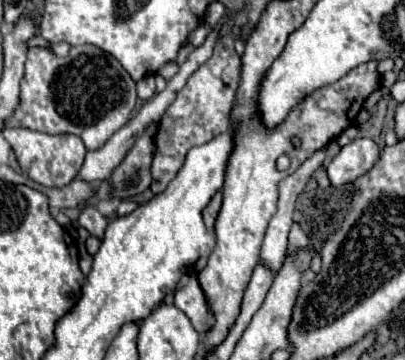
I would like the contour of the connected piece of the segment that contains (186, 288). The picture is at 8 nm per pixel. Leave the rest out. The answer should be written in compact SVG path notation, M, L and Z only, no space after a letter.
M183 274L179 280L179 286L175 290L175 306L179 306L189 316L193 328L199 334L205 334L211 328L213 318L209 316L205 296L195 274Z

